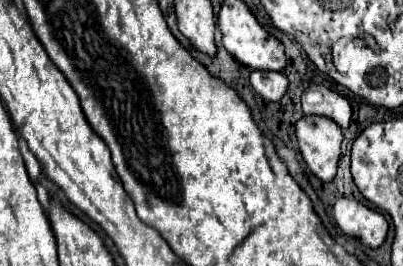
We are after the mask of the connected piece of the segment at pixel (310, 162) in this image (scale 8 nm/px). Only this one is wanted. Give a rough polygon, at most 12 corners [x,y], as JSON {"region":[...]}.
{"region":[[303,116],[295,136],[323,182],[337,172],[343,132],[331,118]]}

